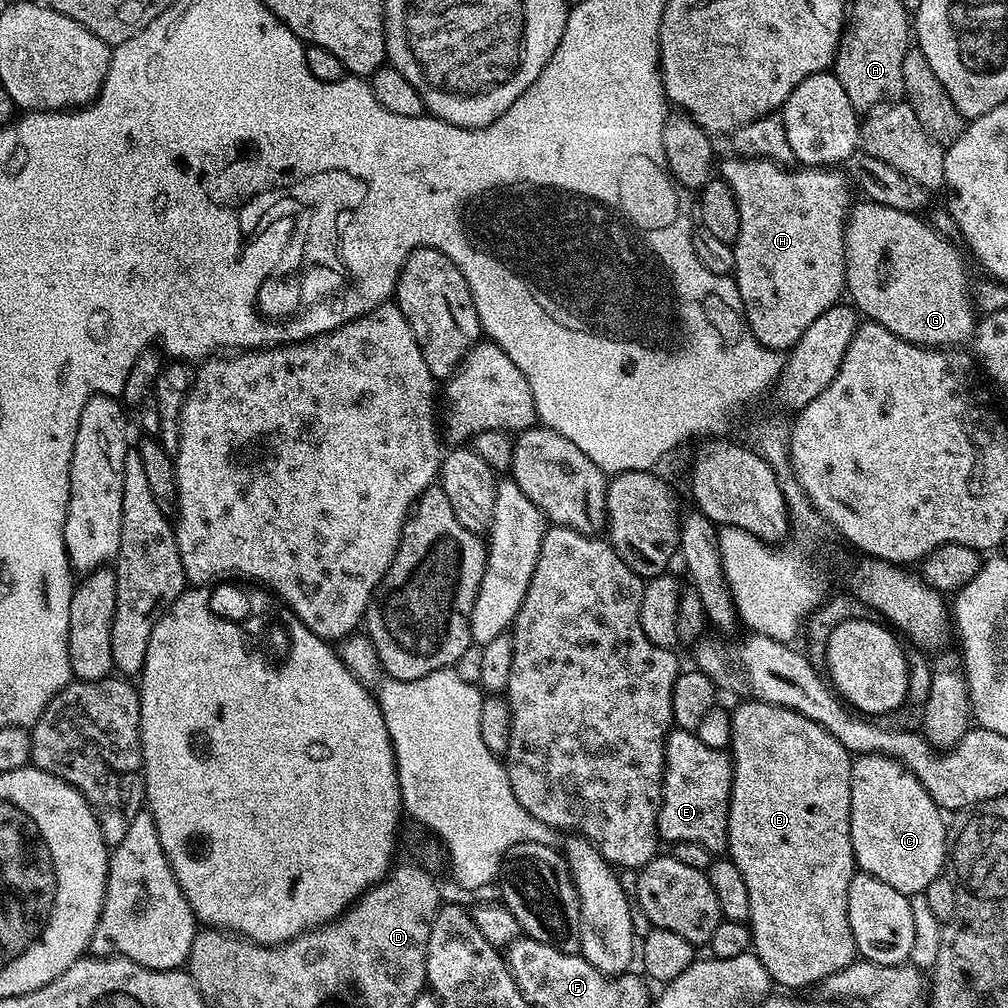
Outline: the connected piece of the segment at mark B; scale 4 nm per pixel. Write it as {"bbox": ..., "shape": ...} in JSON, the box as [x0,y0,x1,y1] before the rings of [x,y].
{"bbox":[727,698,858,990],"shape":[[[751,698],[740,702],[737,708],[731,709],[732,713],[732,743],[730,755],[732,758],[732,793],[728,803],[728,846],[727,855],[742,870],[742,879],[746,882],[746,890],[750,890],[750,914],[747,923],[752,934],[752,948],[757,958],[769,972],[772,982],[781,984],[781,989],[796,990],[792,988],[808,988],[819,985],[820,981],[850,966],[857,959],[858,953],[854,934],[850,930],[850,918],[848,917],[848,891],[850,882],[856,875],[856,859],[852,849],[850,838],[850,770],[853,757],[818,722],[806,718],[789,708],[767,704],[761,700]]]}

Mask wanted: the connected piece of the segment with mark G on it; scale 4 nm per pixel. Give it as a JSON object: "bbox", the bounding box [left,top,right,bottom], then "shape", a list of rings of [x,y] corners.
{"bbox":[844,199,978,348],"shape":[[[870,199],[853,203],[844,225],[847,295],[865,321],[886,326],[890,334],[924,348],[956,348],[973,339],[978,323],[970,295],[970,279],[964,273],[964,260],[957,245],[942,238],[915,212],[903,212],[878,205]]]}

